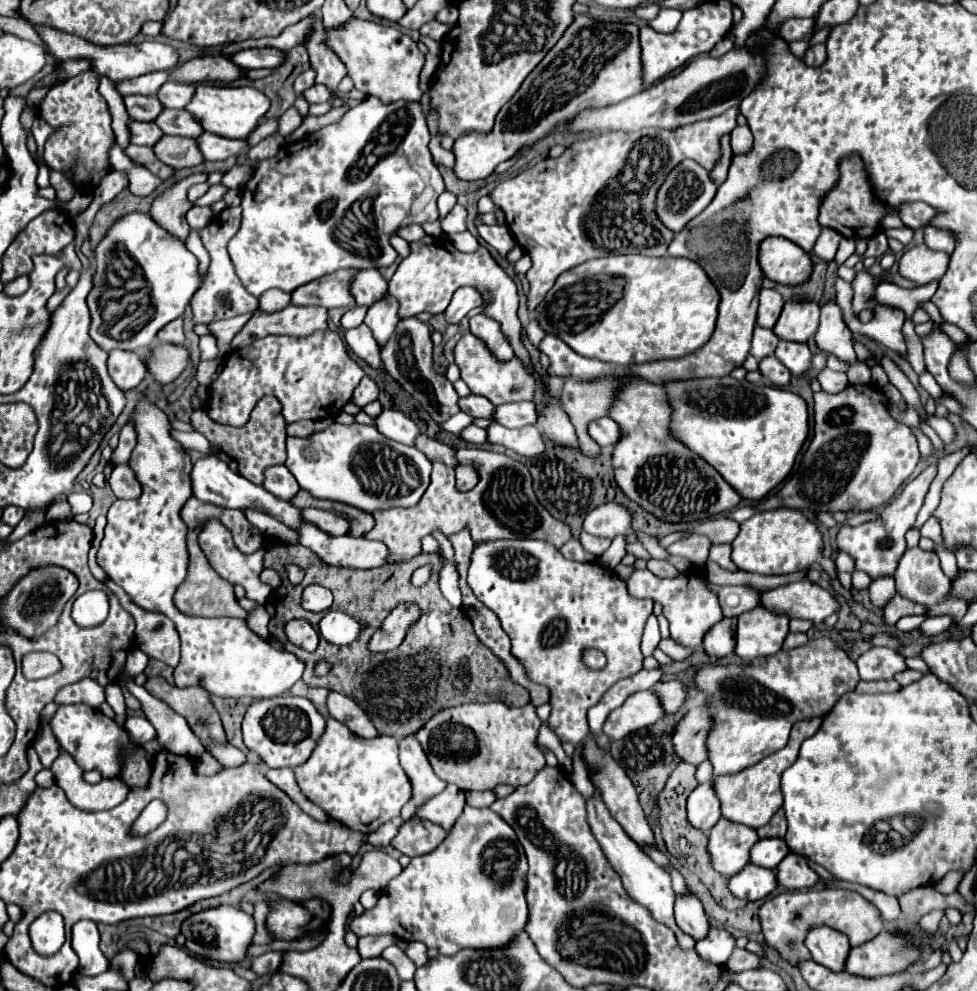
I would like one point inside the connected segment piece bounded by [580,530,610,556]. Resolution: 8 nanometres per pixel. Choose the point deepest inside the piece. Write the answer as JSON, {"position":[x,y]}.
{"position":[594,545]}

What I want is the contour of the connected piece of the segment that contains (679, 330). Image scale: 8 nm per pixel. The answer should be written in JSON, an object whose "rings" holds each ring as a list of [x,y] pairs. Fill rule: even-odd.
{"rings":[[[608,256],[588,260],[558,276],[534,318],[548,334],[564,340],[574,352],[616,366],[644,364],[650,360],[680,358],[704,346],[716,326],[720,294],[706,272],[688,258],[648,258],[648,256]]]}

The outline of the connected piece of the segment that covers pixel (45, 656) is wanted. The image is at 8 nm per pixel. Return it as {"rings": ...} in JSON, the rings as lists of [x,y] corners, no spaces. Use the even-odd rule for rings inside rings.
{"rings":[[[31,652],[22,658],[22,670],[29,680],[40,679],[40,675],[51,675],[62,668],[59,659],[49,652]]]}

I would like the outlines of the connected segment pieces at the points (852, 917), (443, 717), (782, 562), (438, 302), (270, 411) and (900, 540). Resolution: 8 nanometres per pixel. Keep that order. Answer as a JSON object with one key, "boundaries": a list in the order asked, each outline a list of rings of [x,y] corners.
{"boundaries":[[[[796,890],[796,892],[782,892],[774,898],[766,898],[758,910],[758,918],[762,924],[762,934],[766,946],[778,950],[778,954],[798,968],[802,960],[810,960],[810,952],[804,944],[806,932],[814,926],[830,926],[850,938],[850,944],[858,946],[882,932],[882,920],[876,906],[872,906],[866,898],[852,890]]],[[[502,702],[462,704],[432,716],[418,732],[436,776],[456,784],[460,790],[492,790],[496,784],[522,786],[528,784],[546,758],[536,750],[536,736],[540,718],[532,704],[524,708],[510,708]]],[[[778,508],[754,514],[750,520],[740,524],[740,534],[732,542],[732,562],[740,570],[756,574],[790,574],[806,570],[812,564],[821,564],[833,579],[837,577],[835,564],[831,558],[822,556],[822,548],[822,534],[814,520],[810,520],[800,510]]],[[[424,236],[418,242],[410,244],[410,256],[406,256],[396,274],[392,276],[392,280],[388,282],[388,292],[392,296],[398,298],[400,302],[400,316],[416,316],[420,312],[430,312],[430,314],[442,314],[448,304],[450,298],[454,294],[454,290],[458,290],[460,286],[474,286],[480,290],[482,298],[484,298],[484,312],[486,316],[498,320],[502,324],[504,334],[510,338],[516,356],[520,356],[526,364],[530,364],[530,356],[526,352],[526,348],[520,344],[520,320],[516,316],[518,310],[518,294],[516,294],[516,284],[512,282],[512,278],[498,266],[498,262],[490,256],[490,252],[480,246],[476,252],[472,254],[464,254],[458,248],[454,248],[454,244],[448,238],[434,238],[434,236]]],[[[264,396],[250,414],[250,420],[242,428],[230,428],[228,424],[218,424],[206,416],[206,412],[192,414],[192,426],[202,432],[210,444],[212,452],[224,460],[234,472],[246,474],[246,478],[254,484],[264,482],[264,470],[268,466],[286,462],[286,420],[282,416],[282,406],[274,396]]],[[[928,465],[918,478],[910,480],[904,490],[900,492],[900,496],[896,496],[886,508],[884,512],[880,514],[880,518],[872,520],[872,522],[866,522],[866,524],[860,524],[860,526],[844,526],[840,532],[838,532],[838,548],[848,552],[850,556],[856,558],[856,570],[864,570],[870,574],[870,578],[878,578],[878,576],[884,576],[884,574],[894,574],[894,568],[898,566],[898,560],[902,556],[902,552],[906,550],[906,540],[904,540],[904,534],[906,530],[912,528],[912,524],[916,522],[916,514],[924,502],[924,496],[928,492],[928,486],[930,482],[934,480],[934,476],[937,475],[937,466]]]]}

